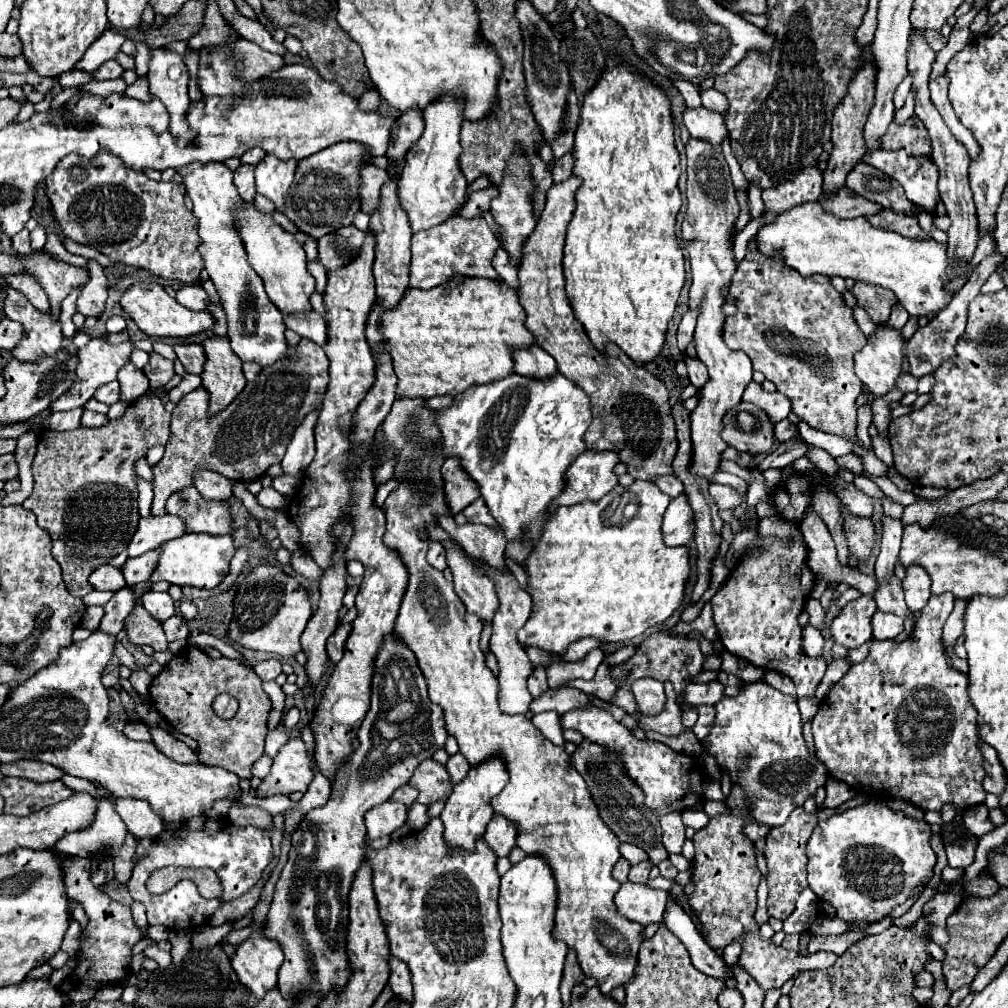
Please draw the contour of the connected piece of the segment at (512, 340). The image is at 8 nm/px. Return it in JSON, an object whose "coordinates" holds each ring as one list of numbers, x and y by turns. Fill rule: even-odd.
{"coordinates":[[465,278,461,282,447,282,429,290,409,288,395,310,383,310,379,304,373,306,367,320,367,342,375,350,385,346,391,348,395,374,399,378,397,396,457,396,475,384,489,384,511,376,515,372,513,352,529,348,535,338,523,326,525,310,503,280,487,278]]}

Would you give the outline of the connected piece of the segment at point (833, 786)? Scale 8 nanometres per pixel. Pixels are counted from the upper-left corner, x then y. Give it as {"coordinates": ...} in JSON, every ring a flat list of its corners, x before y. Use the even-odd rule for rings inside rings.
{"coordinates":[[833,776,827,780,827,798,825,798,825,808,837,808,845,804,847,800,853,798,853,792,847,784,841,780,835,780]]}

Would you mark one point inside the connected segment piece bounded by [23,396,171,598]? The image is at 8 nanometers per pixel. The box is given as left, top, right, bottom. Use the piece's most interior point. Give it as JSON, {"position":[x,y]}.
{"position":[85,495]}

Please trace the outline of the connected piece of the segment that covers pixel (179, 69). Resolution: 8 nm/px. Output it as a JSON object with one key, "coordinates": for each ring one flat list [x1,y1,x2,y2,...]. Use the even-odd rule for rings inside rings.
{"coordinates":[[155,48,149,62,149,92,157,96,171,114,171,132,179,136,179,144,189,144,193,140,193,130,185,120,189,106,187,96,187,66,183,58,165,48]]}

